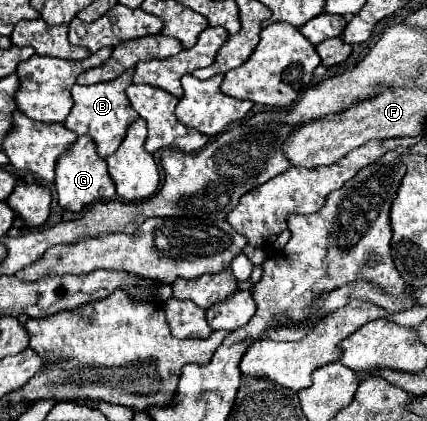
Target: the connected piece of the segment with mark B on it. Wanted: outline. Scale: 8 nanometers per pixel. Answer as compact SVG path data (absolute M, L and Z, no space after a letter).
M131 68L131 70L123 72L123 76L111 80L111 82L103 82L103 84L93 84L93 86L75 84L73 90L71 90L75 106L73 106L71 114L65 120L65 126L69 130L73 130L77 136L81 136L81 134L91 136L93 142L95 142L97 154L101 158L111 156L119 148L121 140L125 138L125 132L127 132L129 124L139 118L139 114L131 108L131 102L129 102L127 94L125 94L125 88L131 84L133 72L135 70Z

